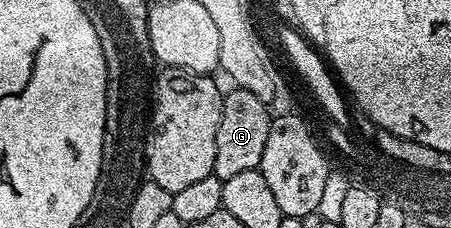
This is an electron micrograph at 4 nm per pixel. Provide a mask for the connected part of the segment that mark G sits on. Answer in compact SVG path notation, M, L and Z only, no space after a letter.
M233 87L231 91L225 91L222 96L222 110L212 167L212 175L222 181L235 178L246 170L259 169L262 150L266 150L266 138L270 134L270 126L273 122L273 117L268 116L269 105L257 95L238 87Z

